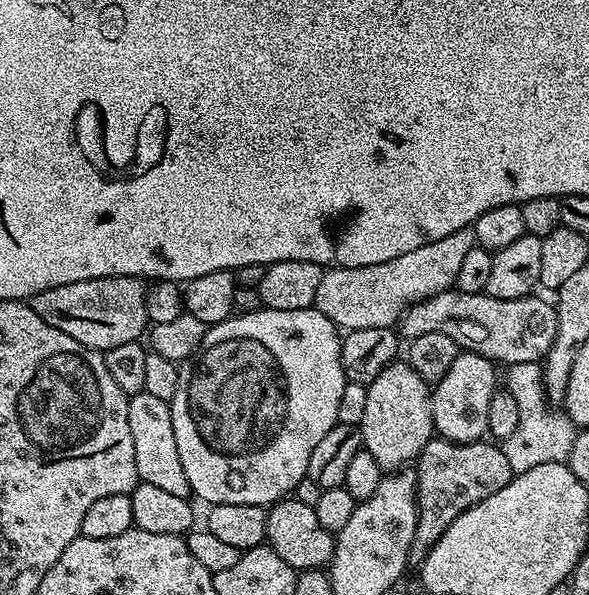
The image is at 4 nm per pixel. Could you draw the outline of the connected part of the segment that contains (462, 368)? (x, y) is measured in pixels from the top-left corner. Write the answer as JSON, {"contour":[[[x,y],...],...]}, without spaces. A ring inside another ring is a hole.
{"contour":[[[461,351],[450,363],[450,371],[432,389],[432,428],[439,436],[465,445],[481,440],[488,433],[490,399],[498,388],[496,369],[497,362],[467,351]]]}

